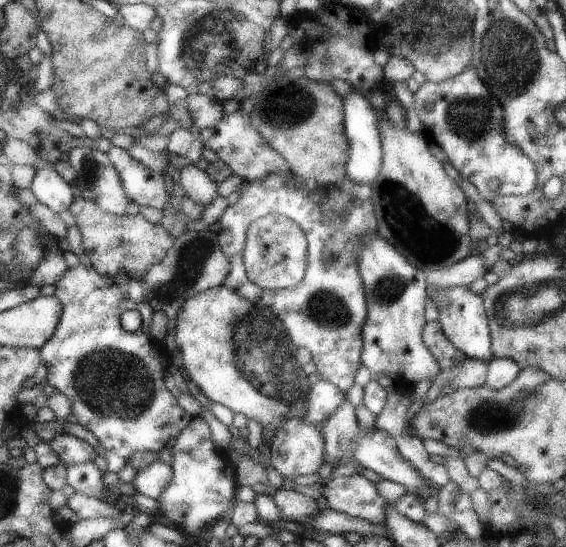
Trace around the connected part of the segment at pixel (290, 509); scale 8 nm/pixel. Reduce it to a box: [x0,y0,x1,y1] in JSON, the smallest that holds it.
[272,489,319,524]

